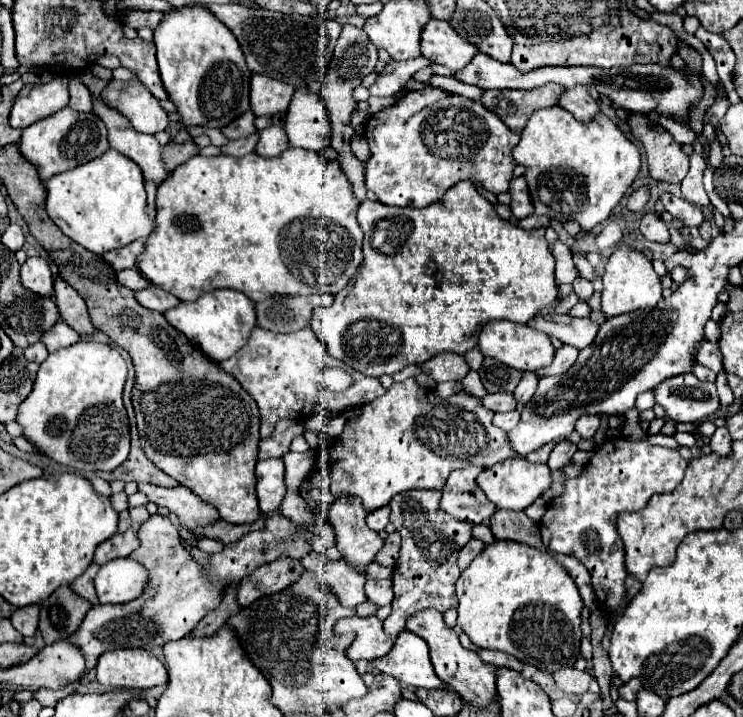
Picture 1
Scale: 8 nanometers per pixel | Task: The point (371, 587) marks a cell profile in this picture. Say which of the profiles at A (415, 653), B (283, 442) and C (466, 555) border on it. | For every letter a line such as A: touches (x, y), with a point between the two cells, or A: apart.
A: apart
B: apart
C: apart

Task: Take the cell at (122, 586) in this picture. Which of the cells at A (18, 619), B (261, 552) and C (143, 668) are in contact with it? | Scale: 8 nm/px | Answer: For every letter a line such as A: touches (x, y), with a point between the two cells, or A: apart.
A: apart
B: touches (145, 588)
C: apart

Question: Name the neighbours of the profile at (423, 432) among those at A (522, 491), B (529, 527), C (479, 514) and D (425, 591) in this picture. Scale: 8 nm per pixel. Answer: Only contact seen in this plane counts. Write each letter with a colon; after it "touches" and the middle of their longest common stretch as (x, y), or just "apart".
A: touches (500, 461)
B: apart
C: touches (460, 469)
D: touches (417, 489)

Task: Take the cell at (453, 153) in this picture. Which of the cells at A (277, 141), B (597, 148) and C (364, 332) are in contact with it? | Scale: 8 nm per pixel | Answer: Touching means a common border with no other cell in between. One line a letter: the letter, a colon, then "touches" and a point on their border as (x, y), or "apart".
A: apart
B: touches (514, 147)
C: touches (430, 203)

